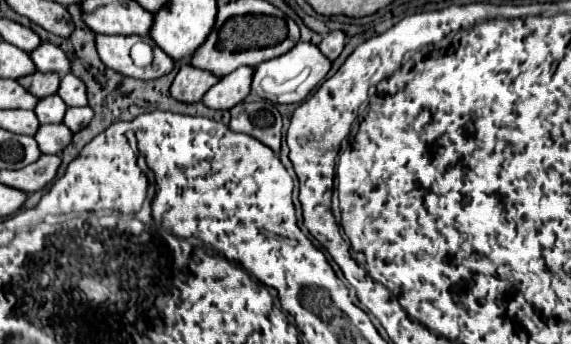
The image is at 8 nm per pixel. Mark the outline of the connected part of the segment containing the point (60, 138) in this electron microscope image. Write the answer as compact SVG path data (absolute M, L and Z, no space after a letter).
M45 124L37 130L35 140L43 154L61 154L73 140L73 132L65 124Z

